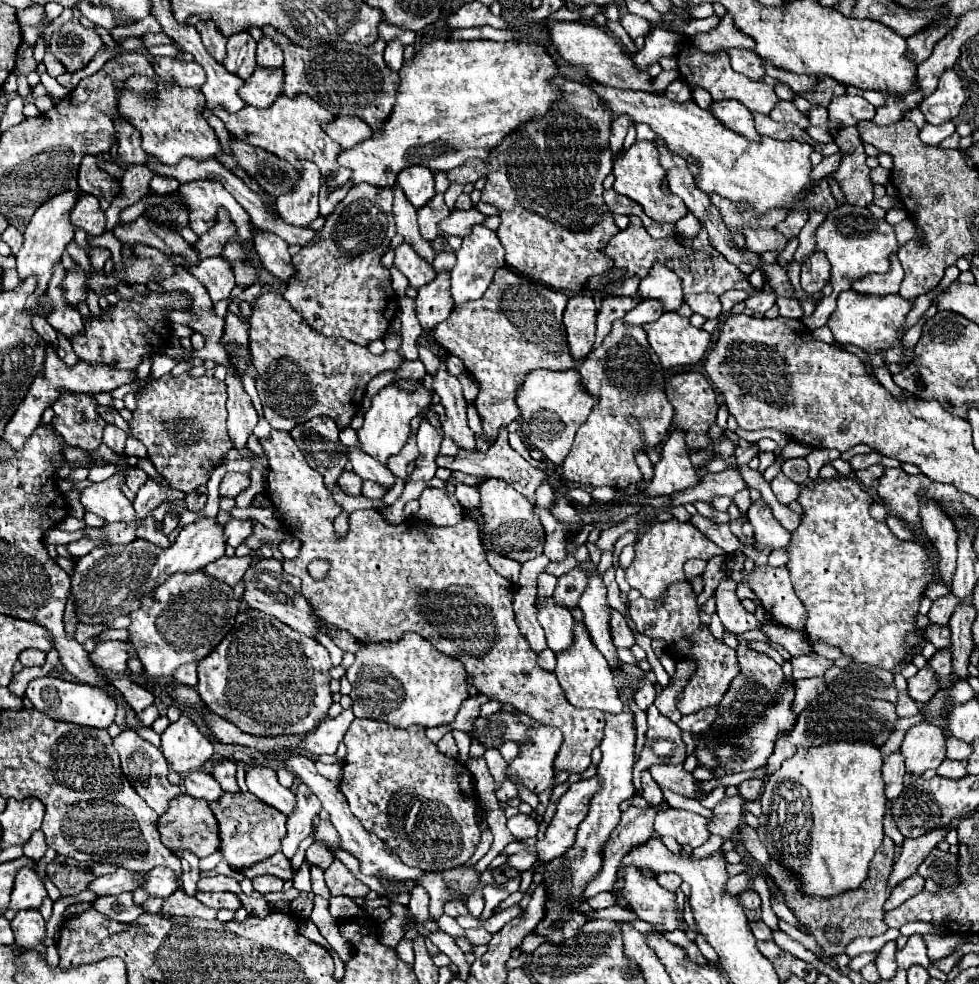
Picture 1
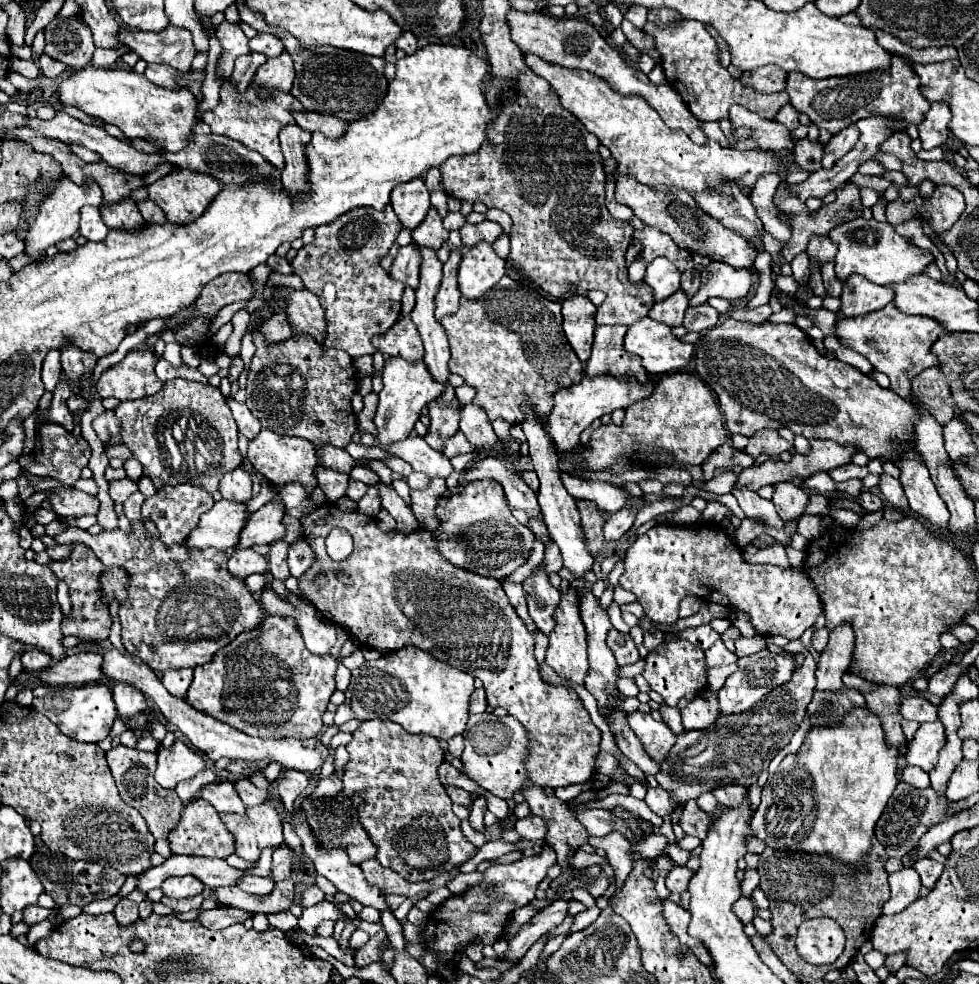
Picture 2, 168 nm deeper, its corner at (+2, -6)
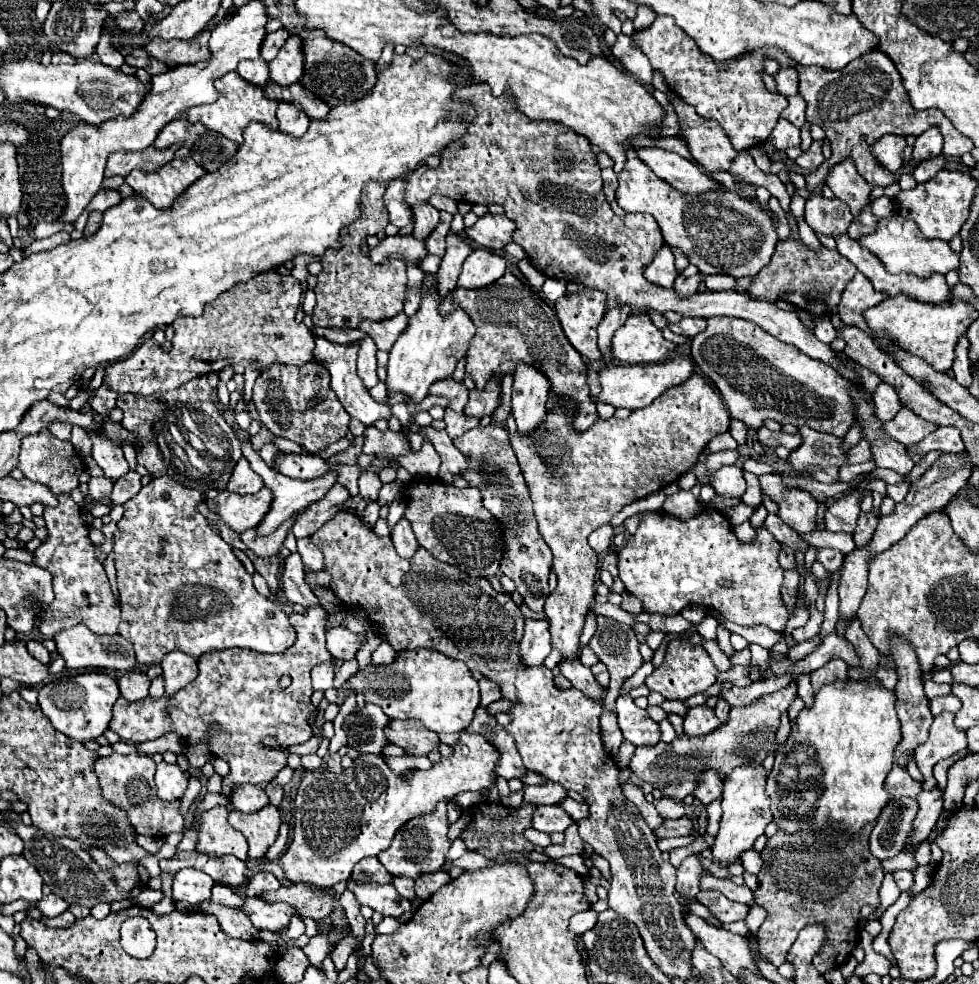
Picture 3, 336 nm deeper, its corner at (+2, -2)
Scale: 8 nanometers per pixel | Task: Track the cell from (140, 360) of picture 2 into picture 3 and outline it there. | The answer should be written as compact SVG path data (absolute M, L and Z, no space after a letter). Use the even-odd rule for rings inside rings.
M268 271L268 275L254 275L248 283L236 283L232 291L218 295L218 299L214 299L212 303L204 307L204 313L200 317L176 319L174 323L176 335L174 335L170 351L164 351L156 341L146 339L140 347L136 347L136 351L132 351L132 355L106 367L104 383L108 383L108 387L112 387L112 391L116 393L154 395L158 391L172 391L194 377L220 373L228 365L254 363L260 373L266 371L272 363L302 367L314 359L312 355L314 335L304 323L294 321L294 315L300 309L300 299L302 299L302 289L298 279L294 279L292 275L278 275L276 271Z

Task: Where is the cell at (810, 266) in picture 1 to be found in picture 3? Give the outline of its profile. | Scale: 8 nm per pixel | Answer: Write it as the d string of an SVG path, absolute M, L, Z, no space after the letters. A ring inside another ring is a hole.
M810 195L806 199L806 223L822 235L846 233L852 219L848 205L840 199L826 199L822 195Z

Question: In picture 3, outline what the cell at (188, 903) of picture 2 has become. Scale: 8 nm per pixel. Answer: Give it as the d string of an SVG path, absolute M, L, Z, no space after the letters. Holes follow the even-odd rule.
M146 889L146 891L142 891L142 893L134 899L134 905L138 905L138 907L146 907L146 909L152 909L160 899L162 899L162 891Z

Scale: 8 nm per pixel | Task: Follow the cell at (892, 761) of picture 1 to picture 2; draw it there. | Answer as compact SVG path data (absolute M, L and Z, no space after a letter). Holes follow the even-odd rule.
M880 685L876 693L866 695L866 703L868 703L868 709L878 715L888 747L896 747L898 751L902 751L902 747L906 745L906 735L902 733L902 727L900 727L900 721L902 721L902 715L898 711L900 691L896 687Z

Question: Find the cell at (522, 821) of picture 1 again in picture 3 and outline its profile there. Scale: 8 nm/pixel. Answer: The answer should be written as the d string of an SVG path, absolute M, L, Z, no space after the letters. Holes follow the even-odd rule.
M540 805L534 811L532 827L542 833L554 833L554 831L566 831L572 823L570 815L560 805Z

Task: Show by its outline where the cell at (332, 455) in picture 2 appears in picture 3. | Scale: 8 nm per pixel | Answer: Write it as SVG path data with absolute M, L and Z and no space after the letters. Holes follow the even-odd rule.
M338 465L336 469L340 471L338 483L348 489L350 497L356 497L356 495L358 495L358 477L360 477L360 469L358 469L356 465Z

